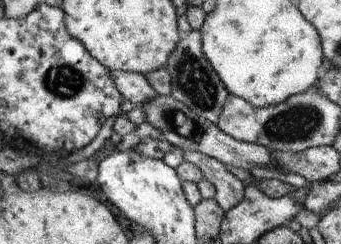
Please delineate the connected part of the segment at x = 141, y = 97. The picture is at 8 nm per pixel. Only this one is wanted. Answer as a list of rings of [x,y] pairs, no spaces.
[[[127,70],[109,71],[116,90],[119,91],[123,98],[129,99],[133,105],[141,106],[157,95],[142,73]]]

